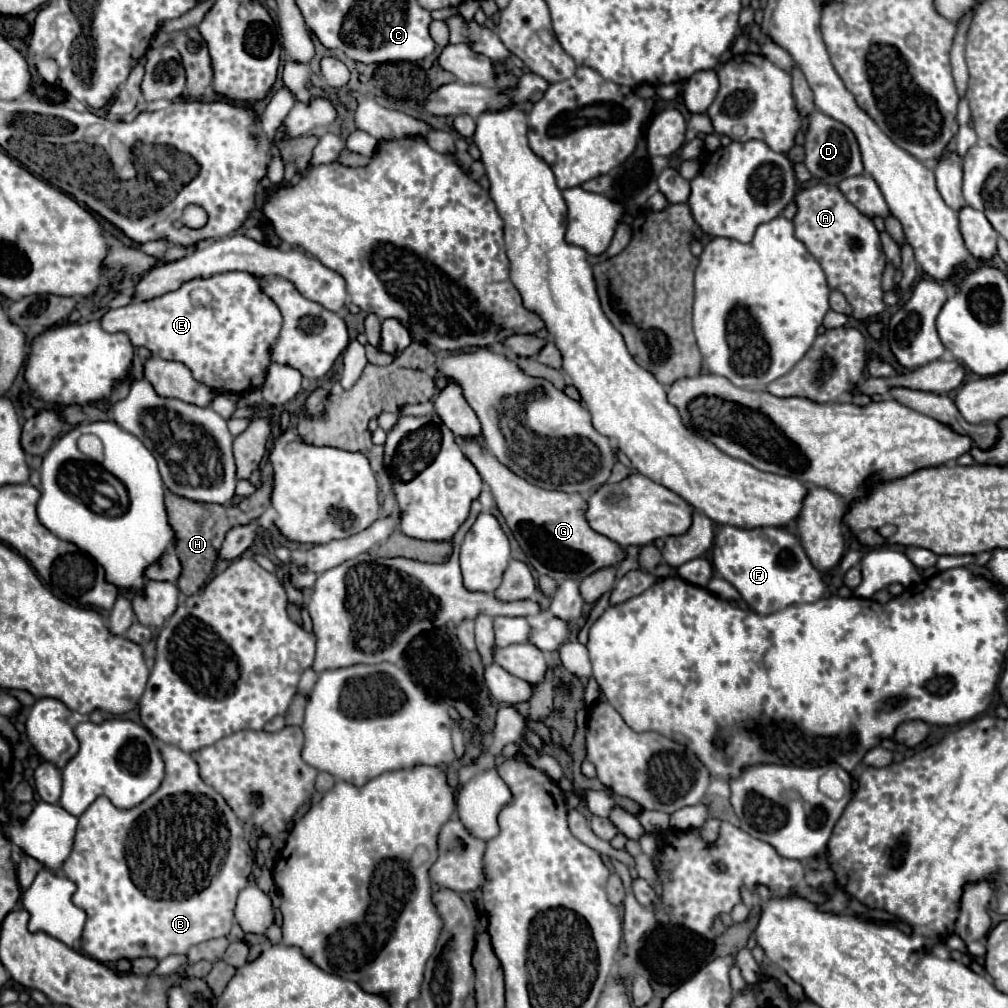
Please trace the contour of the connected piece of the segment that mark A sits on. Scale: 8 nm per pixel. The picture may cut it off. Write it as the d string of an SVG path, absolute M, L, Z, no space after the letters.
M817 184L813 188L799 190L795 202L799 206L797 216L793 218L795 236L821 264L829 288L845 294L847 302L853 306L853 316L857 320L879 316L885 308L881 276L887 262L881 248L879 232L875 230L871 218L863 216L853 204L849 204L839 194L837 186Z

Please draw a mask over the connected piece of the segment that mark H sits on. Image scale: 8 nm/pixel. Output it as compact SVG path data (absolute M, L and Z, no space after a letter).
M267 476L255 494L243 498L243 502L237 506L227 506L227 510L197 510L195 500L181 498L169 490L165 492L167 516L169 516L169 522L177 536L175 550L181 560L181 566L183 566L183 574L177 582L177 586L183 594L193 596L205 586L205 582L209 580L209 576L215 568L215 562L219 558L219 550L225 540L225 534L237 524L247 524L247 522L259 518L263 514L263 510L271 506L271 492L273 492L273 476Z

